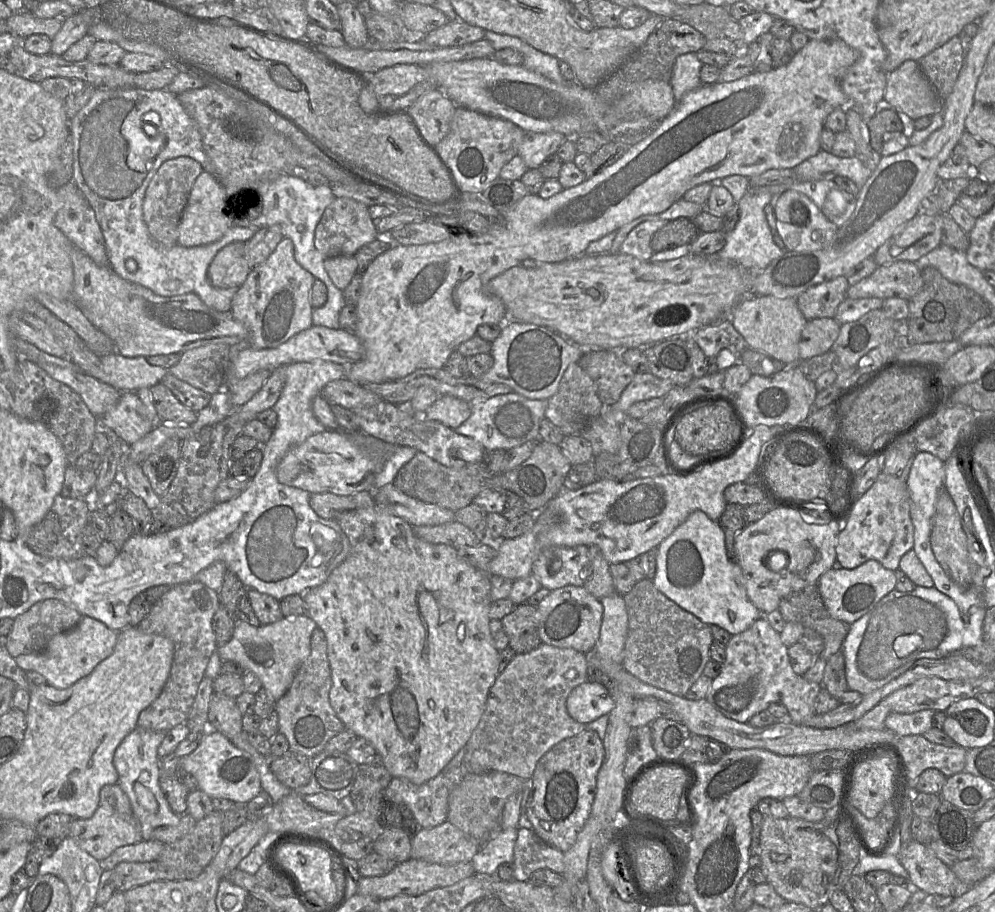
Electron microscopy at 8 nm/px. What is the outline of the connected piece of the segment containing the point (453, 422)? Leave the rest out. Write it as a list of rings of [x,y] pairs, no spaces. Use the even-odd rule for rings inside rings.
[[[444,395],[438,397],[422,416],[428,420],[439,421],[455,430],[470,417],[471,413],[472,408],[469,402]]]

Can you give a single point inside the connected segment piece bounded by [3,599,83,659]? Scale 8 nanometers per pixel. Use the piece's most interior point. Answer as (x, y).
(32, 630)

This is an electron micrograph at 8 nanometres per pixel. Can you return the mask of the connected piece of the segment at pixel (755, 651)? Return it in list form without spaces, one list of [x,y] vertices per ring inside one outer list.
[[[763,616],[744,632],[733,635],[725,649],[726,659],[705,697],[725,717],[747,723],[755,714],[777,702],[787,708],[788,719],[795,724],[804,724],[805,720],[816,714],[815,699],[822,684],[807,681],[793,671],[788,647],[782,643],[780,633]]]

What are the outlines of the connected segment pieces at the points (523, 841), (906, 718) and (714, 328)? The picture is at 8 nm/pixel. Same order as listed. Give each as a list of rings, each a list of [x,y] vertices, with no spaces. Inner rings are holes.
[[[518,828],[514,846],[513,879],[528,881],[531,874],[548,868],[558,874],[565,869],[564,853],[544,842],[533,829]]]
[[[921,710],[914,713],[891,712],[885,719],[885,727],[899,737],[906,735],[923,735],[932,728],[932,718],[936,710]]]
[[[724,319],[697,329],[693,332],[693,338],[706,358],[716,357],[724,348],[730,350],[734,355],[741,355],[750,348],[730,319]]]

